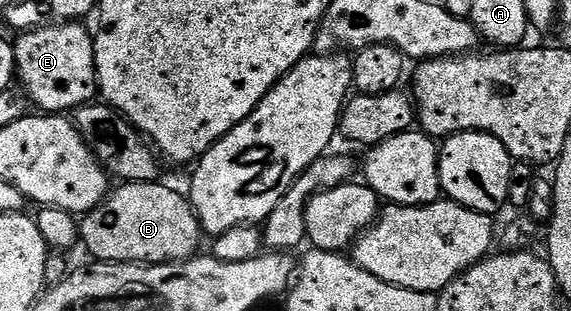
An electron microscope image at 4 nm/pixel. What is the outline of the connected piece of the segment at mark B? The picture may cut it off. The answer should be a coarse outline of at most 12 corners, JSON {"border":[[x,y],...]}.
{"border":[[124,182],[81,219],[104,263],[182,263],[200,250],[188,196]]}

